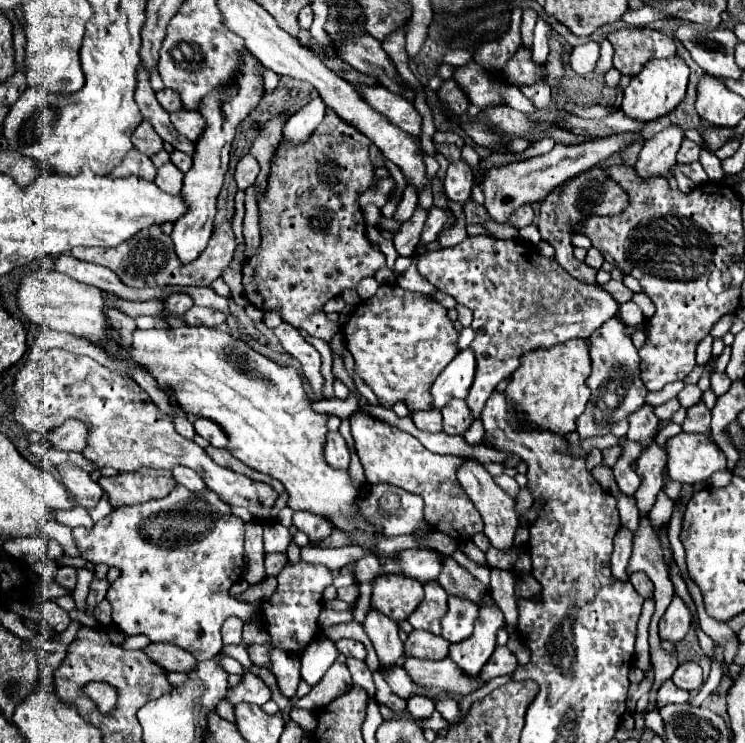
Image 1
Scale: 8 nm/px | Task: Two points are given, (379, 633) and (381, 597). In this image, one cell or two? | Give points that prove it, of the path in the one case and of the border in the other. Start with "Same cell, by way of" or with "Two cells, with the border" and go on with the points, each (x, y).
Two cells, with the border (372, 605), (378, 611), (381, 611), (382, 613), (384, 613), (384, 615), (387, 615), (390, 619), (393, 619), (397, 623)

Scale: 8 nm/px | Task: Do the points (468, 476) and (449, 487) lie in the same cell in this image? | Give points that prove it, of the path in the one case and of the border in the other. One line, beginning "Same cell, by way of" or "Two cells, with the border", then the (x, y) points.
Two cells, with the border (463, 458), (461, 467), (456, 471), (456, 477), (481, 515)

